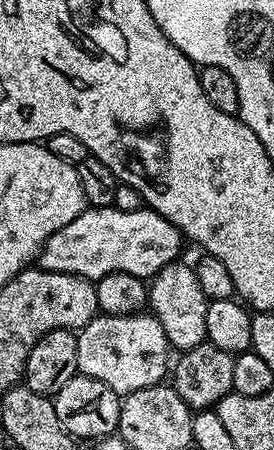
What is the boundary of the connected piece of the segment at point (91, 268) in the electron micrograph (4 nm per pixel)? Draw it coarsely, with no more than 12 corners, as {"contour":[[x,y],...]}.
{"contour":[[88,207],[37,264],[94,282],[125,256],[172,256],[183,233],[156,212]]}

